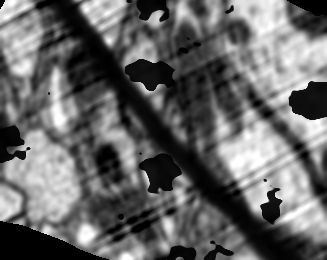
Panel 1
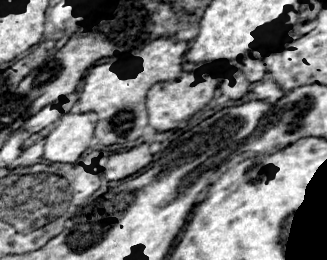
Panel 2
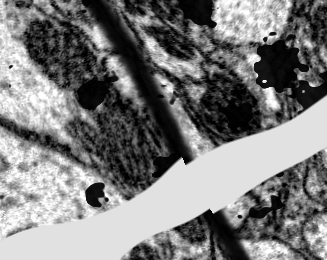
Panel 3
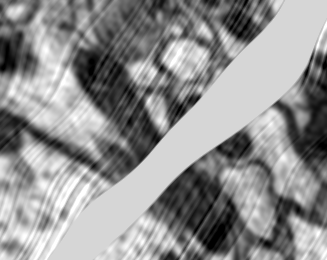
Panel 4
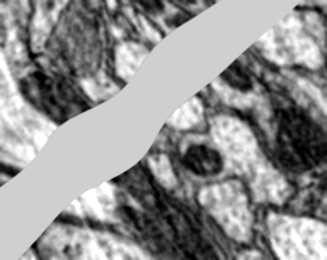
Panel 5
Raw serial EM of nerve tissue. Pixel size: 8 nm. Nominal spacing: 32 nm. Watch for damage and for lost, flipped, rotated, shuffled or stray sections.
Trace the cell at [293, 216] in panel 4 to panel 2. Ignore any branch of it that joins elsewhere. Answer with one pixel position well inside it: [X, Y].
[259, 6]

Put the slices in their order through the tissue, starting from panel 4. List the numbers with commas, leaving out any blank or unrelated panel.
4, 3, 5, 1, 2

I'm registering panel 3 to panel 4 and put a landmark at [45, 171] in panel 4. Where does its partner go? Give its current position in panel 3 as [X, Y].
[22, 163]

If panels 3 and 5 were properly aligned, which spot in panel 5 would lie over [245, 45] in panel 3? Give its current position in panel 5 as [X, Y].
[292, 67]

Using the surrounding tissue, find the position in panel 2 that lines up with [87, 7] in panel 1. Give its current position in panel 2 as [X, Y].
[225, 22]

